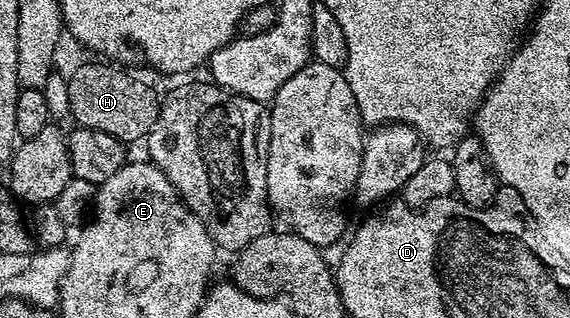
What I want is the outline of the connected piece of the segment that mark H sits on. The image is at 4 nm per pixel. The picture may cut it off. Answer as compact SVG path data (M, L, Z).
M114 63L83 64L66 77L68 84L70 119L81 128L101 134L113 134L124 142L142 141L153 130L159 117L160 93L155 93L151 84L146 84L131 72L114 68Z

